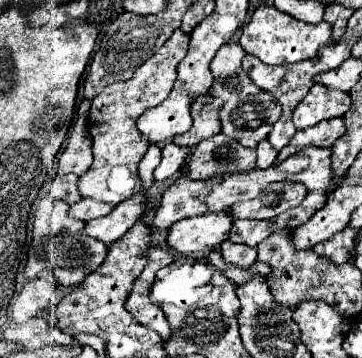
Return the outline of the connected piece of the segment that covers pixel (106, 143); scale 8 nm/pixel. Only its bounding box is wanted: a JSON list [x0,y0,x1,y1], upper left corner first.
[78,29,188,203]

